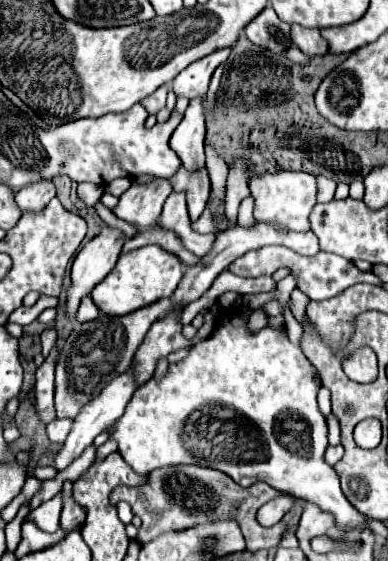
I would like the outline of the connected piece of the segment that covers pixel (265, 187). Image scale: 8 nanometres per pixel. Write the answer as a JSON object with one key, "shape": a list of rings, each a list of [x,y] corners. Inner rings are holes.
{"shape":[[[281,171],[275,175],[255,177],[249,182],[254,199],[254,217],[257,221],[273,223],[277,231],[309,231],[309,215],[317,203],[317,179],[309,173]]]}

